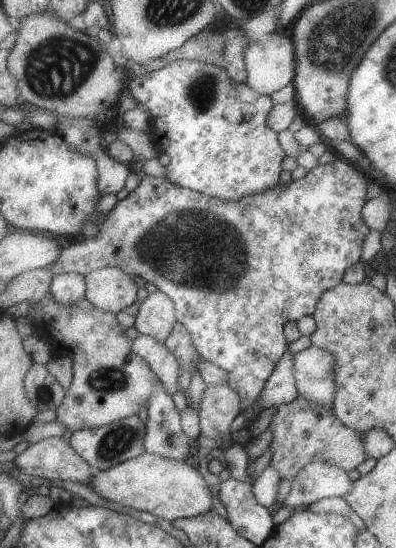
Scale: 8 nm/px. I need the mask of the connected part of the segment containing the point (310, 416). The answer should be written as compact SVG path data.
M299 396L291 403L277 407L270 429L272 430L270 466L281 474L282 479L291 480L291 482L308 463L316 459L350 472L358 469L371 456L367 449L365 432L354 431L340 420L336 412L304 397Z

